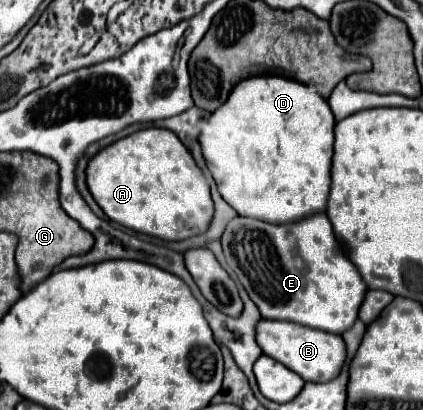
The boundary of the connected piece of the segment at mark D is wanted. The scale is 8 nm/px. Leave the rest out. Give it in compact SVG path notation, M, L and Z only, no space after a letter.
M254 76L242 80L228 104L210 116L200 144L222 198L240 216L290 224L326 212L334 126L334 114L316 86L280 76Z

